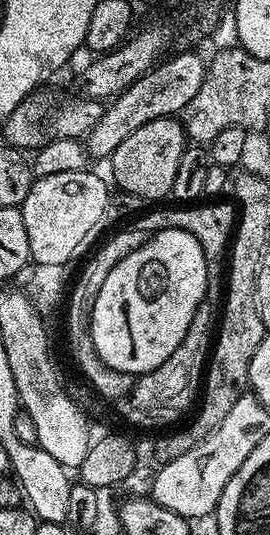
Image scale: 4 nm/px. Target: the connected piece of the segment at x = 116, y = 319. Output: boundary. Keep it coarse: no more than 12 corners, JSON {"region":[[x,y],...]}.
{"region":[[165,226],[107,274],[103,364],[167,362],[205,302],[200,242]]}

